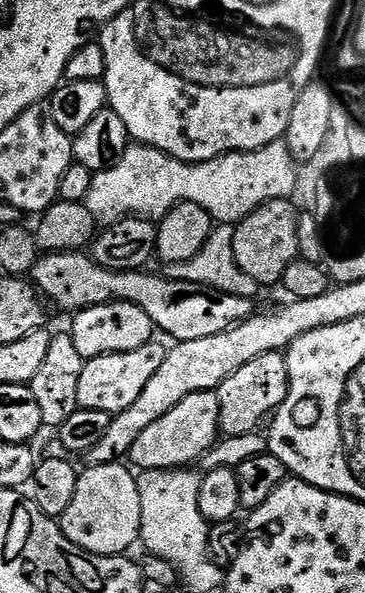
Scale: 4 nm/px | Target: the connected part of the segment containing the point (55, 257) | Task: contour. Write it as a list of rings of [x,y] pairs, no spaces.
[[[68,250],[58,254],[46,253],[44,256],[38,257],[37,263],[33,265],[31,271],[31,282],[50,303],[53,301],[59,309],[69,310],[68,312],[86,310],[92,306],[107,304],[108,302],[135,304],[139,308],[143,308],[143,312],[147,312],[147,316],[151,316],[154,327],[160,333],[162,330],[163,333],[170,334],[174,343],[186,342],[187,340],[203,340],[203,336],[219,336],[219,332],[227,332],[231,327],[239,325],[240,322],[247,320],[255,313],[254,299],[231,296],[230,294],[224,294],[222,290],[213,290],[210,286],[200,286],[194,282],[167,280],[157,272],[153,272],[153,274],[145,273],[149,272],[144,269],[108,270],[100,266],[88,253]]]

